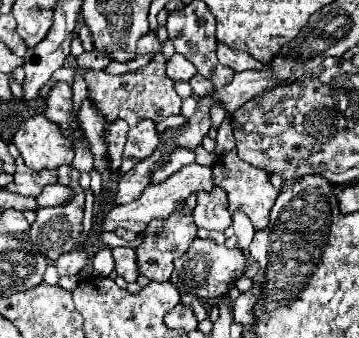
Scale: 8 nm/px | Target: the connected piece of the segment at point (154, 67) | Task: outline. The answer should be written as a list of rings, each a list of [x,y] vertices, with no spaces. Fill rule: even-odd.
[[[156,55],[154,61],[148,63],[146,67],[124,73],[124,75],[108,75],[104,71],[86,71],[86,77],[88,77],[86,79],[88,91],[90,91],[96,107],[108,119],[108,123],[124,119],[124,121],[128,121],[130,127],[134,127],[134,125],[138,125],[138,121],[144,121],[144,119],[158,123],[170,115],[182,115],[182,97],[176,93],[174,81],[170,81],[166,77],[166,59],[162,55]],[[134,81],[136,81],[136,93],[134,93]]]

